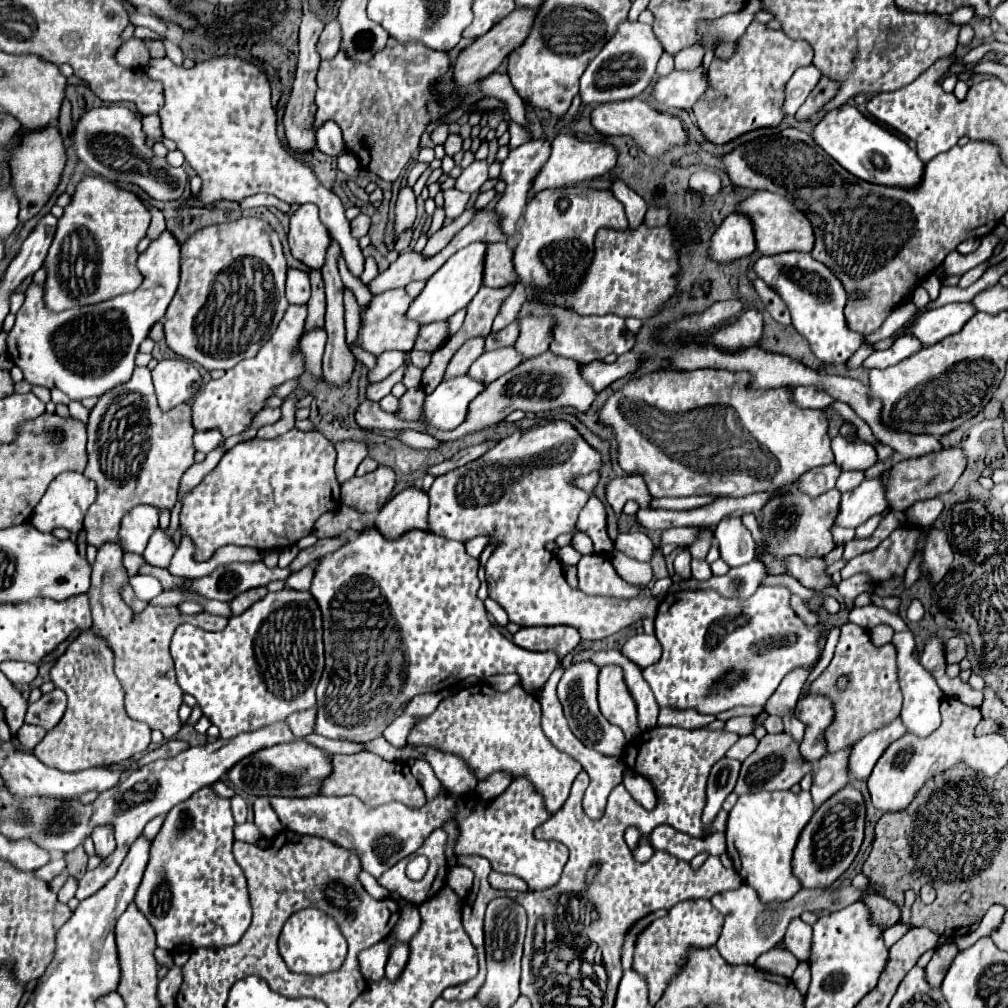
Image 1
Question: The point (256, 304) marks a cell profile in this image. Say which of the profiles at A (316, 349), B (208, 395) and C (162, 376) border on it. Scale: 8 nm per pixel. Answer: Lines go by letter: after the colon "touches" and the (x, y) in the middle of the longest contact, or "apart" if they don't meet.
A: apart
B: touches (261, 345)
C: touches (189, 360)

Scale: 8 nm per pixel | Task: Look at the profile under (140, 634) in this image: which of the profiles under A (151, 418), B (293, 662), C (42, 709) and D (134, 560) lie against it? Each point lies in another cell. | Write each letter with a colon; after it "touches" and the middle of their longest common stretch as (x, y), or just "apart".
A: touches (109, 543)
B: touches (170, 641)
C: apart
D: touches (124, 566)

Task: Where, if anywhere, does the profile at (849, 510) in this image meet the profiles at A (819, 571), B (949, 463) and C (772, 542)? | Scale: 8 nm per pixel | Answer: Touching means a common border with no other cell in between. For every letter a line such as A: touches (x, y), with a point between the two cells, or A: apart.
A: apart
B: touches (885, 490)
C: touches (839, 509)

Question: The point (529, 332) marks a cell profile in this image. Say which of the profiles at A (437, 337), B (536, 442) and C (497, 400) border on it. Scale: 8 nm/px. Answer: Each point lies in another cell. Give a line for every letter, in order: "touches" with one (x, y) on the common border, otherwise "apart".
A: apart
B: apart
C: touches (537, 355)

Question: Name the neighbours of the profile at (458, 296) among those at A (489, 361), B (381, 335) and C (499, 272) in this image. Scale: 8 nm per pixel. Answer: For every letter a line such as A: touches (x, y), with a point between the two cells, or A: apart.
A: apart
B: touches (411, 317)
C: touches (484, 264)

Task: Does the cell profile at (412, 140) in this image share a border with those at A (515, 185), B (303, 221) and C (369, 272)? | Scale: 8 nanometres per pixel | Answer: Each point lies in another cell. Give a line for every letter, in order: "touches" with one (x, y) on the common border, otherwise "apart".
A: apart
B: apart
C: apart

